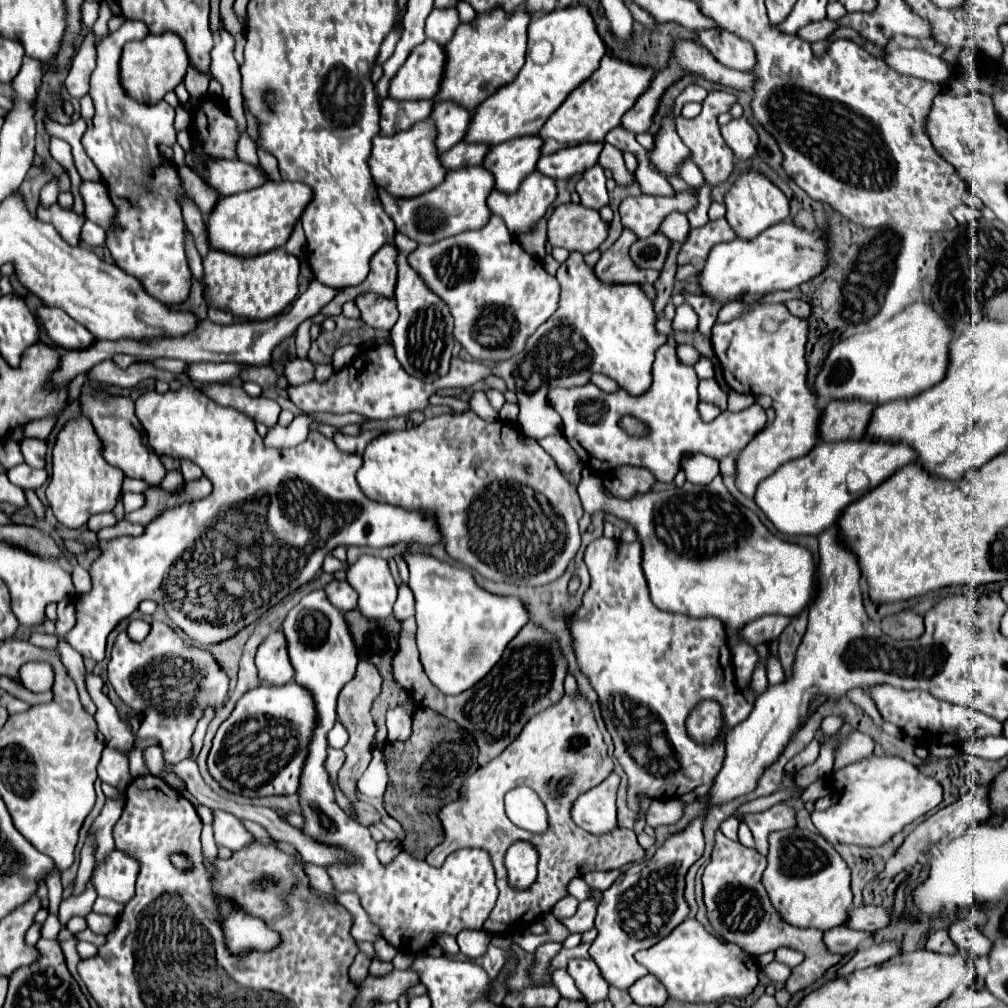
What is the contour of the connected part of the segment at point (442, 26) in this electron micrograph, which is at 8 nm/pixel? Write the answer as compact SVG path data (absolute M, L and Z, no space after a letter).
M433 9L425 21L425 35L427 39L445 45L451 41L457 27L459 27L457 9Z

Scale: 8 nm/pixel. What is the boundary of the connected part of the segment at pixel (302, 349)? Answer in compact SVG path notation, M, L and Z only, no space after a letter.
M311 318L305 320L296 331L296 355L298 358L307 358L308 351L311 347L310 328L312 325Z

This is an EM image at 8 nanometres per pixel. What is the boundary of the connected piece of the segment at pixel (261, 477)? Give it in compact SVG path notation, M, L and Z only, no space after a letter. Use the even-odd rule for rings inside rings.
M309 431L309 437L307 441L299 443L297 447L291 447L291 449L269 449L265 445L259 447L259 451L255 451L255 463L243 463L243 465L237 465L229 471L221 471L221 473L215 473L211 477L211 483L213 483L213 491L209 497L201 499L201 501L195 501L195 503L183 503L175 509L171 509L169 513L163 513L161 517L157 517L155 521L151 521L143 535L139 537L117 537L117 539L111 539L111 541L105 541L105 539L99 539L99 557L93 561L91 569L89 569L89 575L91 575L91 591L89 593L83 593L75 599L75 611L77 611L77 623L75 627L63 637L77 653L81 653L83 657L89 657L93 661L101 661L105 657L105 643L107 643L107 635L115 629L115 625L119 621L123 621L125 617L129 617L141 601L145 599L151 599L155 601L157 605L163 605L163 609L167 611L169 619L183 631L187 633L191 639L199 641L201 645L209 645L209 643L217 643L217 641L223 641L231 635L235 635L237 631L241 631L245 625L253 623L255 619L259 619L267 609L271 609L273 605L277 605L279 601L283 601L289 593L297 591L301 585L309 583L321 569L321 563L325 559L327 553L331 553L335 547L339 545L357 545L357 547L387 547L387 545L395 545L395 543L427 543L427 545L433 545L433 543L439 543L441 541L441 535L435 527L435 523L421 515L421 513L413 513L413 511L403 511L399 507L393 507L393 505L385 505L385 503L375 503L375 501L369 501L365 499L365 495L359 491L359 485L355 481L355 473L357 469L363 465L363 459L357 455L357 453L343 453L337 449L337 445L325 437L321 431ZM217 523L255 523L255 537L251 533L251 547L249 547L249 541L241 541L241 549L231 549L231 557L215 557L213 549L207 549L207 537L213 535L215 531L215 525Z

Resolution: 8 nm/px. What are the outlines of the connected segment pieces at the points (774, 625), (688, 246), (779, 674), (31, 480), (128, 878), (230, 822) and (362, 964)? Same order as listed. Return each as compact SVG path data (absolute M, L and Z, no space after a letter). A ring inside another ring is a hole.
M767 615L767 617L755 619L755 623L749 623L747 631L743 631L743 637L749 639L751 645L769 643L781 635L787 623L789 623L789 617L785 615Z
M717 219L717 221L709 221L707 225L703 227L697 227L697 229L691 229L689 231L689 237L685 239L685 243L681 245L679 249L679 255L677 255L677 263L679 265L685 265L689 263L691 259L699 257L699 259L705 259L711 251L713 245L717 243L723 243L723 241L733 241L737 235L733 233L733 229L729 227L729 223L725 219Z
M769 653L769 657L765 659L765 665L767 665L767 677L769 677L771 685L777 685L777 683L781 683L785 679L781 663L779 663L779 659L775 655Z
M21 463L21 465L13 467L13 469L9 469L9 471L7 471L7 477L9 477L15 485L19 485L19 487L23 487L23 489L37 489L37 487L41 487L41 485L45 483L47 473L45 473L43 469L34 469L26 463Z
M113 851L93 873L93 885L101 897L127 903L135 895L135 877L139 865L129 855Z
M215 811L213 831L215 831L215 843L231 851L241 851L255 841L255 835L245 829L243 821L225 811Z
M359 952L349 968L350 980L354 984L359 985L365 977L367 977L370 964L371 960L369 957L362 952Z

